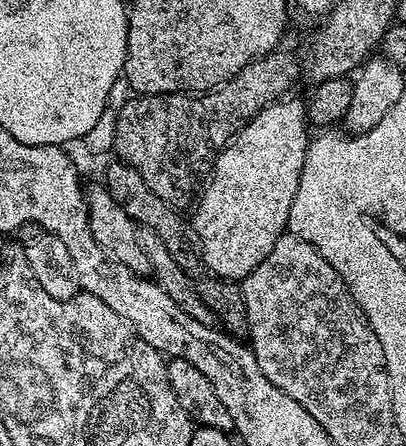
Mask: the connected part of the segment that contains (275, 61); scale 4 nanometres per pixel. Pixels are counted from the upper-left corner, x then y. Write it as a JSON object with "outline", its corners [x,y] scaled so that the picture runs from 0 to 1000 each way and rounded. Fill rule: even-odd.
{"outline":[[[675,110],[640,132],[611,141],[579,175],[502,209],[448,209],[441,213],[337,213],[318,217],[288,249],[278,339],[296,363],[323,370],[342,397],[399,451],[429,469],[473,466],[483,457],[512,399],[525,390],[525,363],[534,345],[564,323],[567,312],[606,285],[658,235],[680,231],[702,204],[741,168],[741,150],[692,110]]]}

